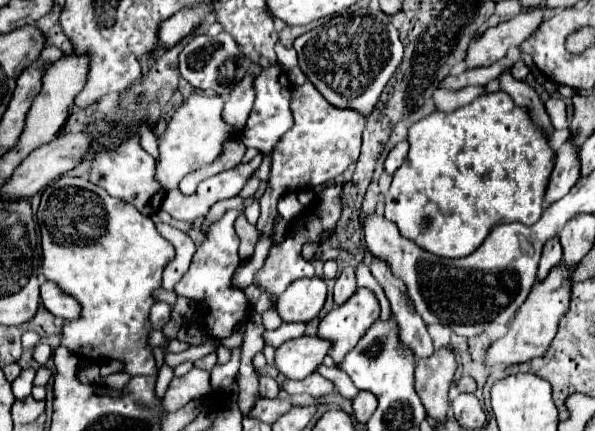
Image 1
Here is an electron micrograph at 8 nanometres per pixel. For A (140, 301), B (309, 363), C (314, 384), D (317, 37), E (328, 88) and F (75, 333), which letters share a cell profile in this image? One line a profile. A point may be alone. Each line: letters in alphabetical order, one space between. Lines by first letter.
A F
B
C
D E

